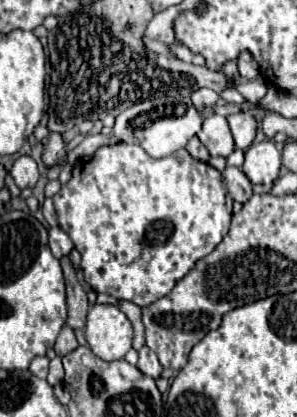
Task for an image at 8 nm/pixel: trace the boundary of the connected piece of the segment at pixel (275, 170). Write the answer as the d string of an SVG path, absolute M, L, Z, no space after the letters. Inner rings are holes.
M263 140L245 152L245 164L241 170L251 180L251 184L271 186L279 176L279 168L281 152L275 148L275 142Z

